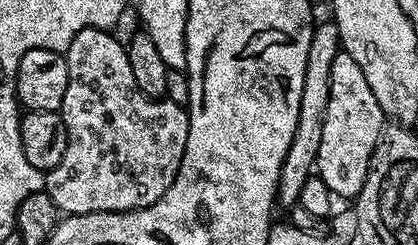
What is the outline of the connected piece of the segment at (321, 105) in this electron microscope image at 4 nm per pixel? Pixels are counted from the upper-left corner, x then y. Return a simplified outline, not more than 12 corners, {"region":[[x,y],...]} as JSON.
{"region":[[334,20],[318,22],[305,63],[297,131],[281,163],[280,206],[298,206],[313,176],[340,51]]}

